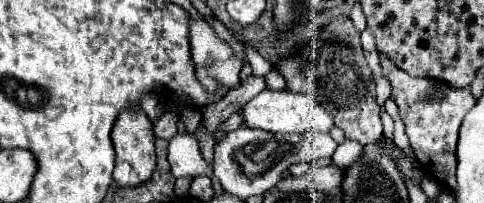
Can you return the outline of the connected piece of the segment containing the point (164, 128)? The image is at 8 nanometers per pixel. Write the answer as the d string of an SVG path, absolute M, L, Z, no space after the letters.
M166 112L156 124L154 124L154 134L156 138L164 138L164 140L172 140L178 134L178 118L172 116L172 112Z

